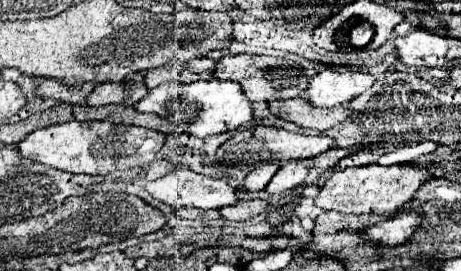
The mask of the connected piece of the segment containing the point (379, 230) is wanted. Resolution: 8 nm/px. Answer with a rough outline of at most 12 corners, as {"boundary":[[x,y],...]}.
{"boundary":[[402,213],[366,231],[396,247],[420,229],[418,213]]}

